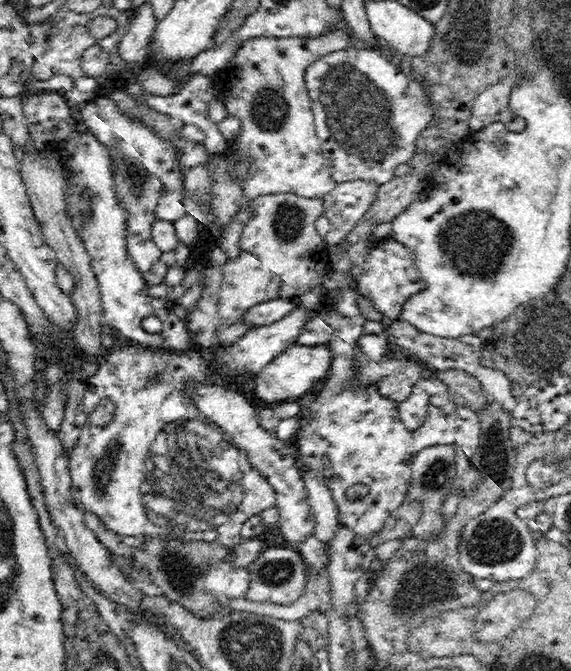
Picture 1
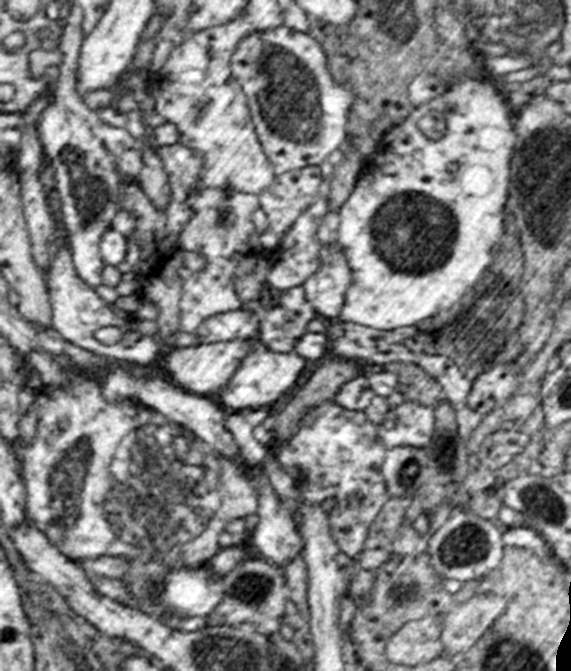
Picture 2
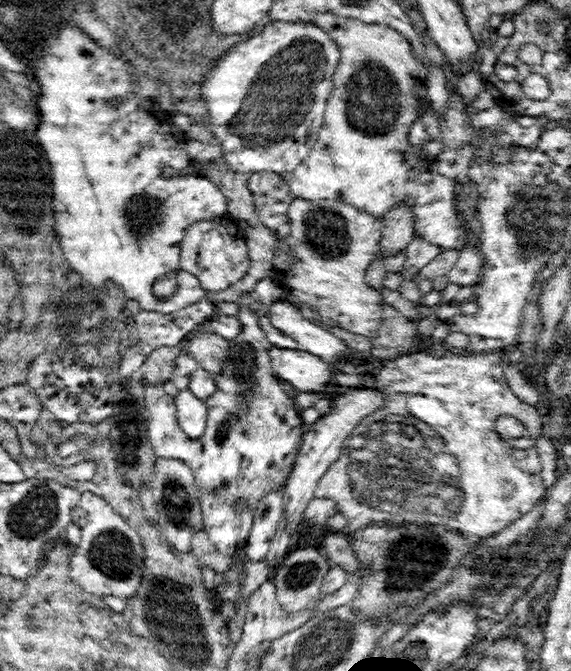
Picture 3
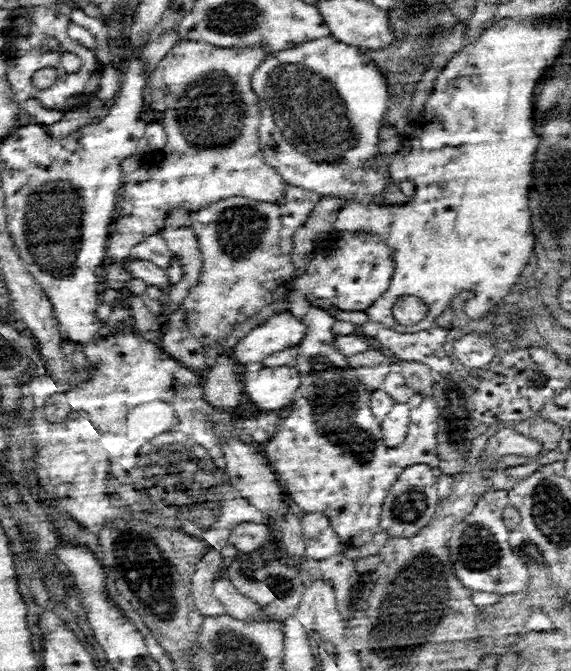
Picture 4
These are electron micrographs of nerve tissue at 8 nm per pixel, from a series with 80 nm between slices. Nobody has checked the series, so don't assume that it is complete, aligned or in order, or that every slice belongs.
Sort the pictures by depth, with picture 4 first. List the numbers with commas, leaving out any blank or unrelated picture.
4, 3, 1, 2

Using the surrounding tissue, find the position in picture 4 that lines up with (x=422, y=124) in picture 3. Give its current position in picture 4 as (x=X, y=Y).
(x=159, y=129)

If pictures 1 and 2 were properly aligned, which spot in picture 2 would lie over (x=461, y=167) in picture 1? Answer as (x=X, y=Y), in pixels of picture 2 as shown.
(x=398, y=151)

